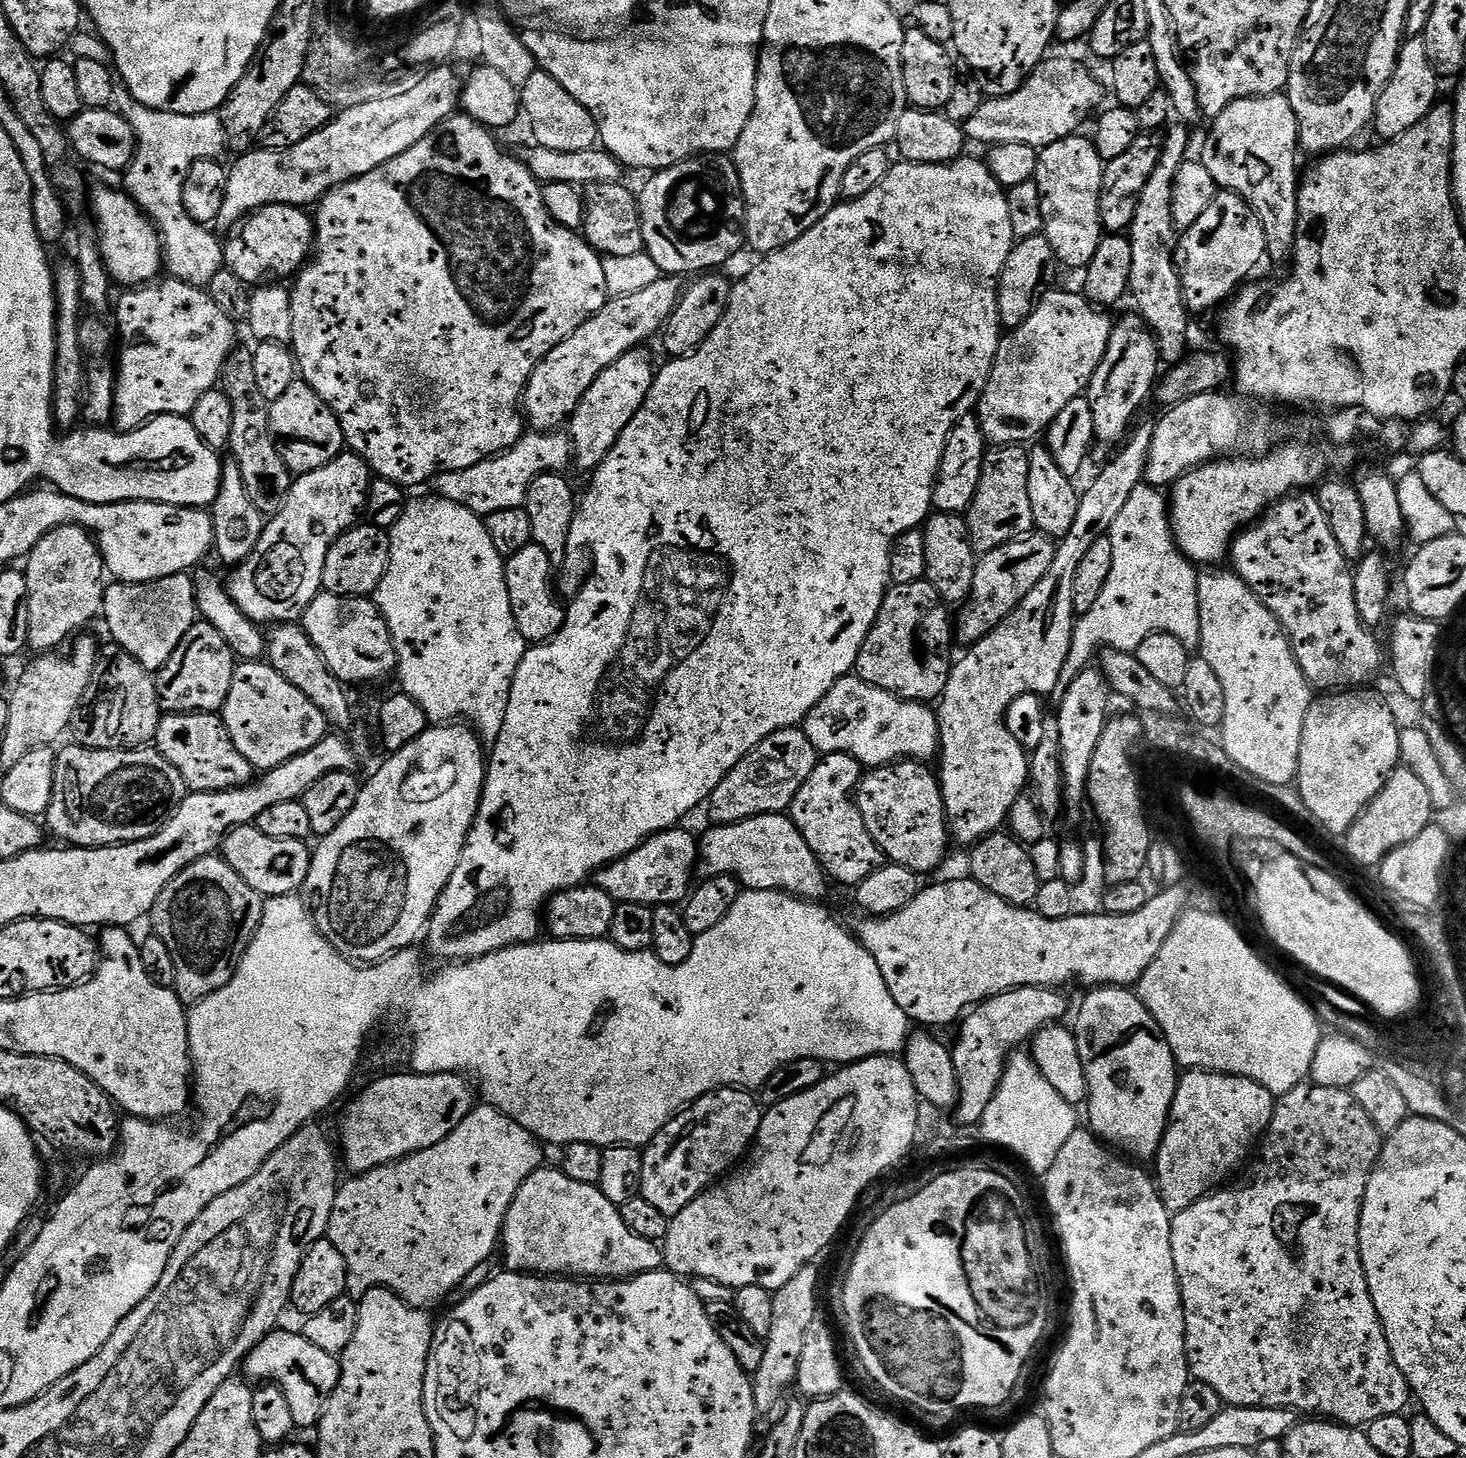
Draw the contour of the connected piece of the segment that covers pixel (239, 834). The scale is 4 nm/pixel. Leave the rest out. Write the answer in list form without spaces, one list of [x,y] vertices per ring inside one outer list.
[[[243,824],[225,836],[222,859],[261,896],[291,896],[299,893],[308,883],[313,853],[308,846],[302,840],[270,838],[270,834],[262,834],[262,830],[252,824]]]

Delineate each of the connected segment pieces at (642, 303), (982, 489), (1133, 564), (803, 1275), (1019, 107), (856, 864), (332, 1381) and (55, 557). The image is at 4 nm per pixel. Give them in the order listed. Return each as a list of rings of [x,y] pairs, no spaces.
[[[664,274],[661,275],[660,280],[643,287],[637,293],[613,296],[606,306],[602,306],[602,310],[598,310],[598,314],[594,314],[582,326],[578,326],[578,330],[574,330],[574,334],[570,334],[570,338],[566,338],[561,344],[554,346],[554,350],[550,350],[550,354],[546,354],[546,358],[536,367],[534,374],[524,387],[522,408],[526,413],[527,423],[538,432],[555,432],[563,429],[571,421],[574,410],[578,406],[578,402],[582,402],[586,390],[590,390],[590,386],[594,386],[594,378],[598,378],[598,374],[602,374],[602,370],[606,370],[606,366],[614,366],[614,362],[618,362],[618,358],[622,358],[622,354],[633,352],[635,348],[647,345],[646,342],[651,336],[659,337],[663,333],[668,320],[671,319],[680,302],[682,291],[680,283],[681,281],[677,277]]]
[[[996,446],[985,455],[978,494],[966,519],[968,533],[980,554],[1021,539],[1036,528],[1034,506],[1030,504],[1030,452],[1027,447]]]
[[[1141,482],[1115,518],[1108,535],[1112,548],[1110,578],[1094,606],[1081,613],[1073,628],[1071,654],[1064,664],[1067,677],[1073,678],[1089,667],[1098,649],[1109,647],[1135,653],[1150,634],[1170,633],[1190,654],[1199,651],[1198,572],[1176,545],[1169,510],[1165,493]]]
[[[815,1263],[807,1264],[798,1270],[798,1274],[794,1274],[794,1278],[790,1278],[790,1282],[786,1282],[786,1286],[775,1289],[772,1297],[774,1318],[770,1322],[770,1334],[764,1341],[762,1366],[752,1376],[752,1389],[761,1409],[772,1408],[776,1403],[779,1405],[796,1384],[796,1375],[802,1362],[802,1346],[806,1346],[806,1330],[810,1330],[810,1322],[818,1318],[816,1303],[820,1300],[820,1272],[816,1267]]]
[[[1054,56],[1041,60],[1018,90],[1008,96],[985,99],[978,114],[963,124],[965,137],[987,146],[1025,144],[1039,150],[1067,136],[1077,135],[1083,129],[1080,127],[1084,119],[1101,107],[1104,88],[1086,65]]]
[[[829,752],[817,763],[810,778],[806,778],[802,790],[798,790],[790,809],[790,818],[798,826],[802,838],[806,838],[812,853],[819,858],[825,873],[835,883],[837,880],[838,883],[849,886],[861,884],[863,880],[870,878],[870,874],[874,874],[874,870],[878,870],[886,860],[884,853],[874,842],[870,830],[866,828],[860,807],[854,799],[861,779],[862,765],[855,756],[847,752]]]
[[[280,1331],[269,1332],[262,1342],[249,1350],[242,1365],[243,1375],[252,1382],[276,1384],[282,1394],[286,1394],[286,1402],[290,1402],[297,1429],[315,1429],[340,1381],[339,1359],[326,1354],[326,1350],[318,1350],[318,1346],[310,1343],[299,1331]]]
[[[78,524],[50,530],[28,553],[26,563],[22,571],[30,610],[28,648],[36,654],[52,654],[103,613],[106,565],[92,533]]]

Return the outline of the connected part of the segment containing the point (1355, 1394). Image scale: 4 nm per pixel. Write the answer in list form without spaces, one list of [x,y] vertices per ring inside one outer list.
[[[1305,1082],[1276,1100],[1272,1121],[1259,1148],[1260,1157],[1241,1184],[1233,1188],[1221,1187],[1172,1216],[1170,1246],[1174,1250],[1174,1266],[1180,1279],[1184,1341],[1191,1379],[1206,1382],[1206,1386],[1211,1386],[1224,1399],[1225,1405],[1233,1408],[1290,1408],[1297,1414],[1312,1412],[1308,1414],[1345,1426],[1366,1426],[1374,1422],[1374,1418],[1403,1413],[1410,1401],[1410,1389],[1402,1370],[1398,1370],[1394,1362],[1394,1354],[1390,1354],[1390,1342],[1386,1342],[1380,1315],[1374,1310],[1360,1253],[1360,1215],[1370,1174],[1380,1161],[1382,1133],[1370,1120],[1370,1114],[1358,1106],[1349,1089]]]

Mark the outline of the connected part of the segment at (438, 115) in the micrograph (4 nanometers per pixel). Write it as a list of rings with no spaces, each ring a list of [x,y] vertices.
[[[436,66],[425,72],[428,73],[417,79],[406,94],[394,94],[337,111],[329,124],[294,146],[260,146],[237,155],[228,168],[226,198],[222,201],[219,223],[239,225],[259,208],[275,204],[315,205],[328,192],[362,174],[370,174],[370,170],[398,158],[398,154],[406,154],[410,146],[418,146],[426,134],[457,111],[462,100],[462,76],[452,66]]]

